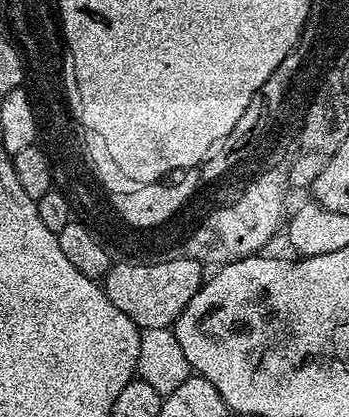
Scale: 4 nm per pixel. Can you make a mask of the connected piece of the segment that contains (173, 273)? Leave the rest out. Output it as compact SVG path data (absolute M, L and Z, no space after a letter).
M178 255L169 259L147 260L145 263L135 263L133 260L111 264L104 278L104 288L112 304L132 323L136 323L139 330L168 329L173 326L175 319L188 307L188 299L196 295L196 291L204 280L204 266L196 259L188 259Z

